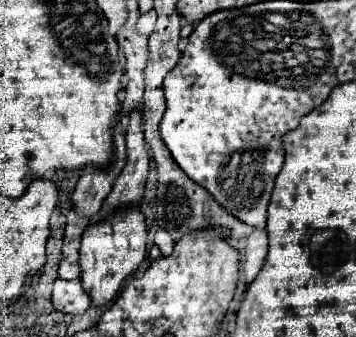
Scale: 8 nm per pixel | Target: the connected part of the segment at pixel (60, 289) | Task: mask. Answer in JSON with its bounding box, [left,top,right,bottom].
[52,280,90,314]

